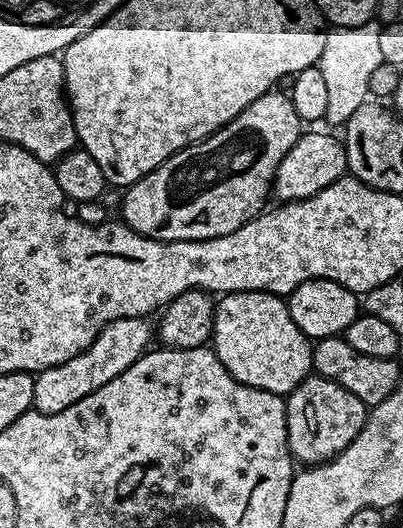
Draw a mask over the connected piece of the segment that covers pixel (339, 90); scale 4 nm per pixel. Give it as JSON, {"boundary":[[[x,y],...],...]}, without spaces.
{"boundary":[[[372,22],[362,24],[359,28],[333,27],[328,32],[326,46],[322,50],[318,65],[328,88],[324,115],[327,123],[337,124],[337,126],[347,124],[354,110],[361,108],[369,99],[368,87],[371,86],[376,71],[384,64],[379,37],[380,28]]]}

